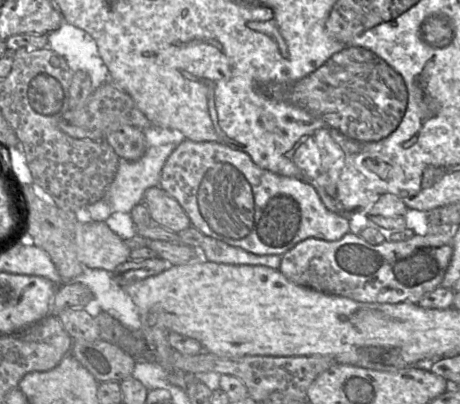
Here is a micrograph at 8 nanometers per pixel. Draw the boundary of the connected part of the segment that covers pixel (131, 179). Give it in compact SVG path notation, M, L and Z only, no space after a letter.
M167 143L160 146L148 147L144 155L135 161L120 159L117 172L105 195L95 203L86 205L86 210L95 221L105 221L115 212L130 213L132 208L143 202L145 191L159 185L160 174L165 161L178 144Z

